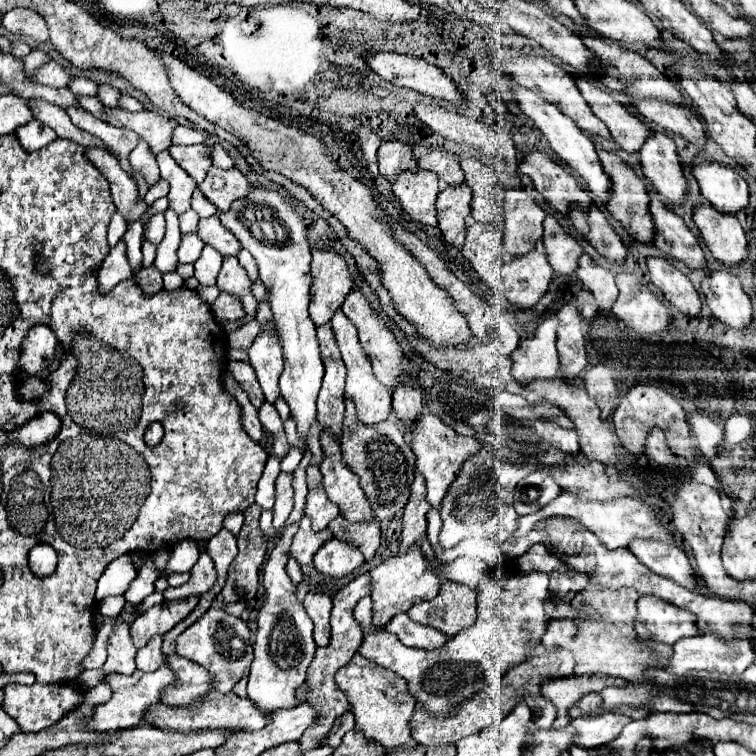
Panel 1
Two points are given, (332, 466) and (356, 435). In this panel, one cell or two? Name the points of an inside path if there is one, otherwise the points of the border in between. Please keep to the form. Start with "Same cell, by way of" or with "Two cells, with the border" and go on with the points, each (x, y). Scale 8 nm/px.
Two cells, with the border (340, 442), (344, 464), (347, 464), (348, 468), (359, 476), (360, 486), (366, 493), (368, 500), (371, 500), (372, 510), (375, 512), (377, 522)

